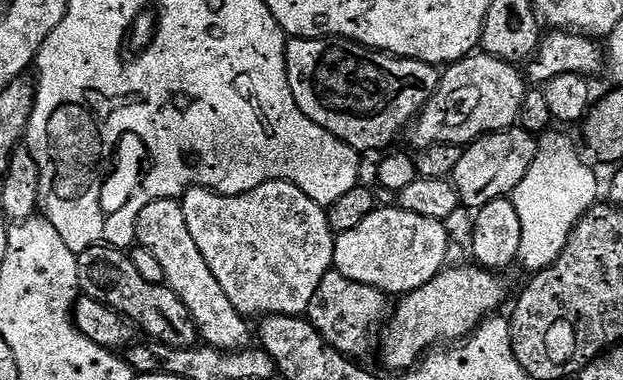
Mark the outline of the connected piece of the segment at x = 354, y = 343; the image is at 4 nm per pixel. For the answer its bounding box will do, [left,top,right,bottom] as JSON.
[307,269,391,360]

